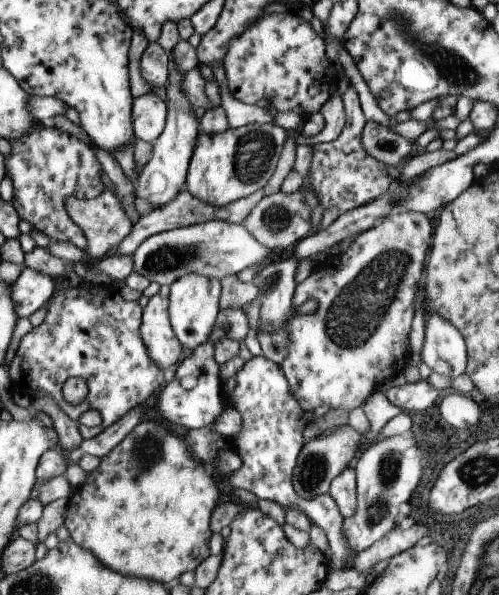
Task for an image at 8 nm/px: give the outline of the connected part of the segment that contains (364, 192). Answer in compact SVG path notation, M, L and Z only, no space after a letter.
M352 85L343 92L341 101L345 112L344 126L334 140L311 145L307 172L309 186L312 186L317 204L320 204L324 211L336 209L343 215L350 209L376 200L388 190L392 180L388 177L387 166L372 158L361 145L361 130L366 120L360 111L358 96Z

